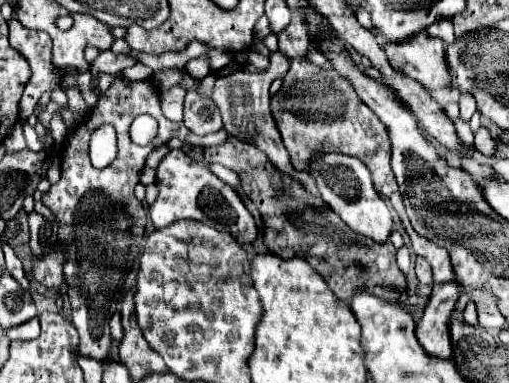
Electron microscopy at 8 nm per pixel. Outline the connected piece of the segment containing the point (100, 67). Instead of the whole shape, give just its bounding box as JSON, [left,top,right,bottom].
[90,51,136,73]

